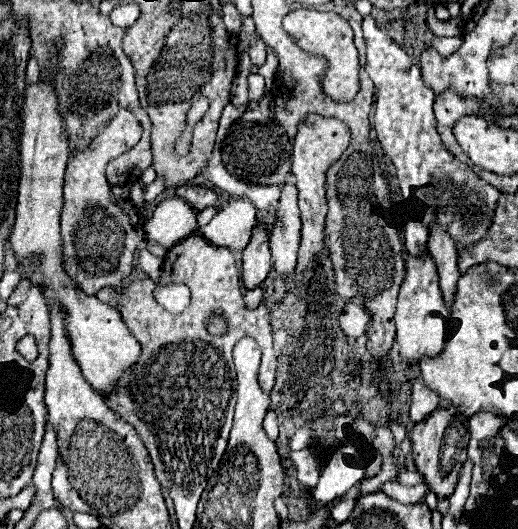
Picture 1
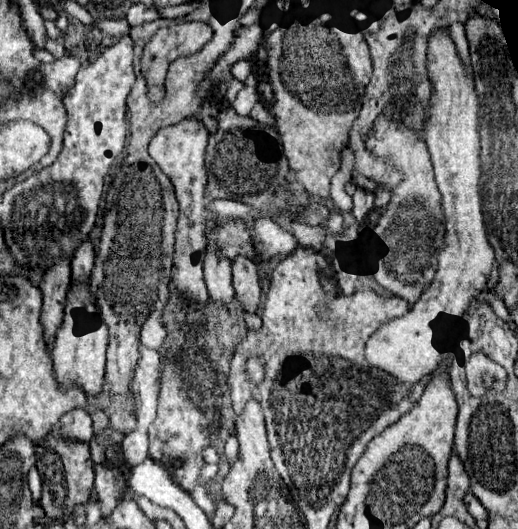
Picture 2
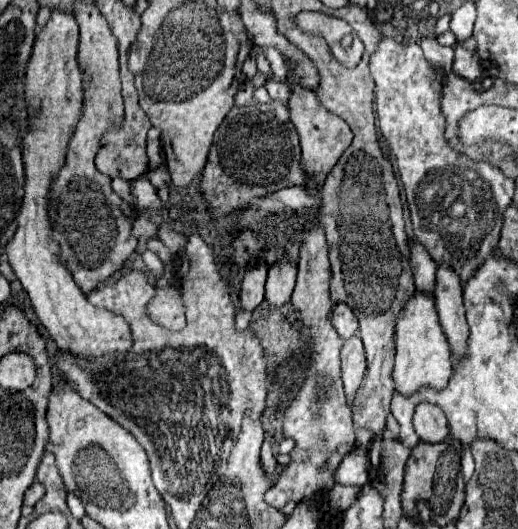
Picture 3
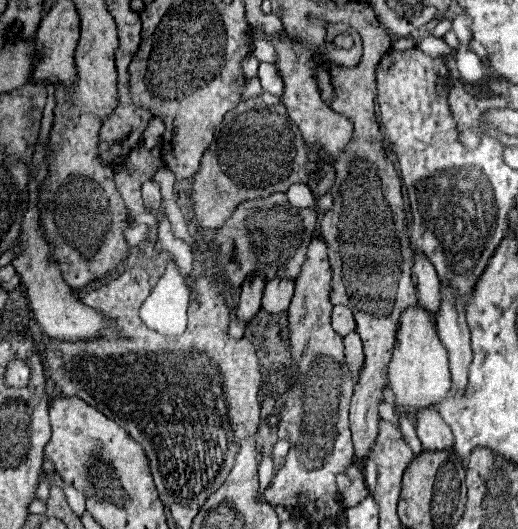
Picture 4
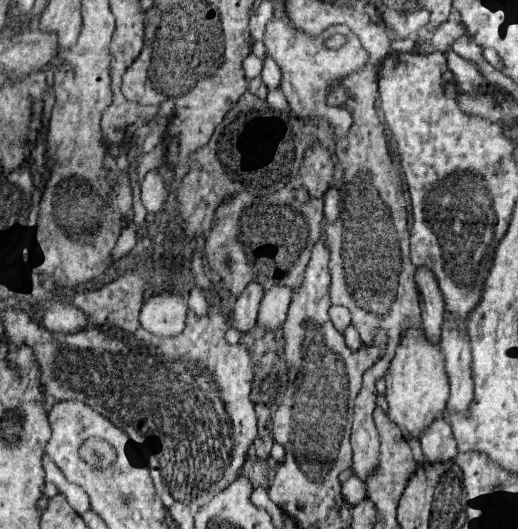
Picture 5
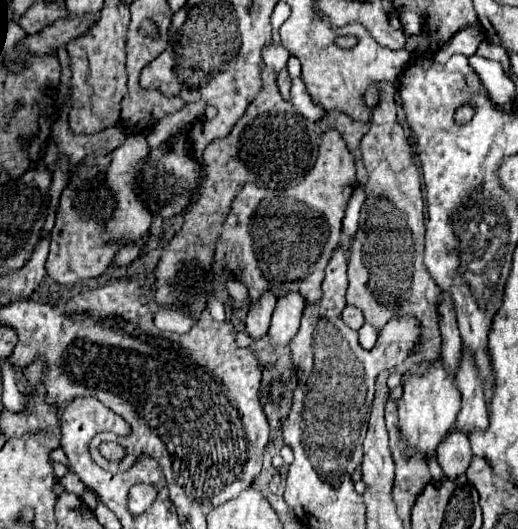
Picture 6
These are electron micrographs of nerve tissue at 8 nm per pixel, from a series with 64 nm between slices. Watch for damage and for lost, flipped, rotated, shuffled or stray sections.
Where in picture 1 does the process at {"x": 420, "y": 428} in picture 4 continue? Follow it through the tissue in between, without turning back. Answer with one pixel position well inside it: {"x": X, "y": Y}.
{"x": 424, "y": 402}

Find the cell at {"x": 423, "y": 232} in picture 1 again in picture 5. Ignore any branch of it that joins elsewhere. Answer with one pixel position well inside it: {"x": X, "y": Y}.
{"x": 433, "y": 307}

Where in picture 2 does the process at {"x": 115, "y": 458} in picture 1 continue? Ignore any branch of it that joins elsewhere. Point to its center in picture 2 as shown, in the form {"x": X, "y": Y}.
{"x": 400, "y": 477}

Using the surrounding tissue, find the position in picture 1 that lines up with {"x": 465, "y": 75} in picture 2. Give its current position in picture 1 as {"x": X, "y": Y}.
{"x": 35, "y": 65}

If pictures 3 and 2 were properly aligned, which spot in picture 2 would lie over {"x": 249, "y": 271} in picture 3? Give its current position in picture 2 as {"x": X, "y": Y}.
{"x": 252, "y": 282}

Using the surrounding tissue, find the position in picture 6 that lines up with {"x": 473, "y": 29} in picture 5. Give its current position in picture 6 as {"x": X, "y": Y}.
{"x": 493, "y": 32}

